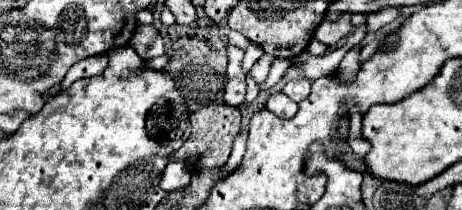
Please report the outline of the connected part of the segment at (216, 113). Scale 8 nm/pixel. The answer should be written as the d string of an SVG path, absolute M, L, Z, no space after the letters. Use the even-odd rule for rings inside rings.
M204 105L200 111L190 115L190 123L192 123L190 137L184 141L178 151L170 154L170 161L182 159L194 171L226 165L226 161L230 157L232 141L234 141L236 133L240 131L240 123L242 123L240 107L232 107L232 105Z

